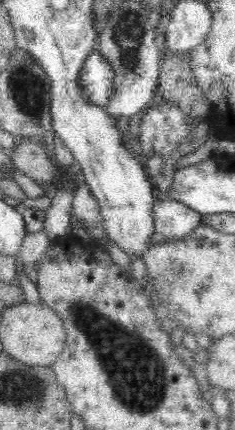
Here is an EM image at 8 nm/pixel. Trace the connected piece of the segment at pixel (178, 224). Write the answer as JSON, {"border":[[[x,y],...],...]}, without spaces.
{"border":[[[157,199],[153,218],[155,232],[162,233],[167,240],[181,239],[202,226],[202,215],[187,205],[175,200]]]}

